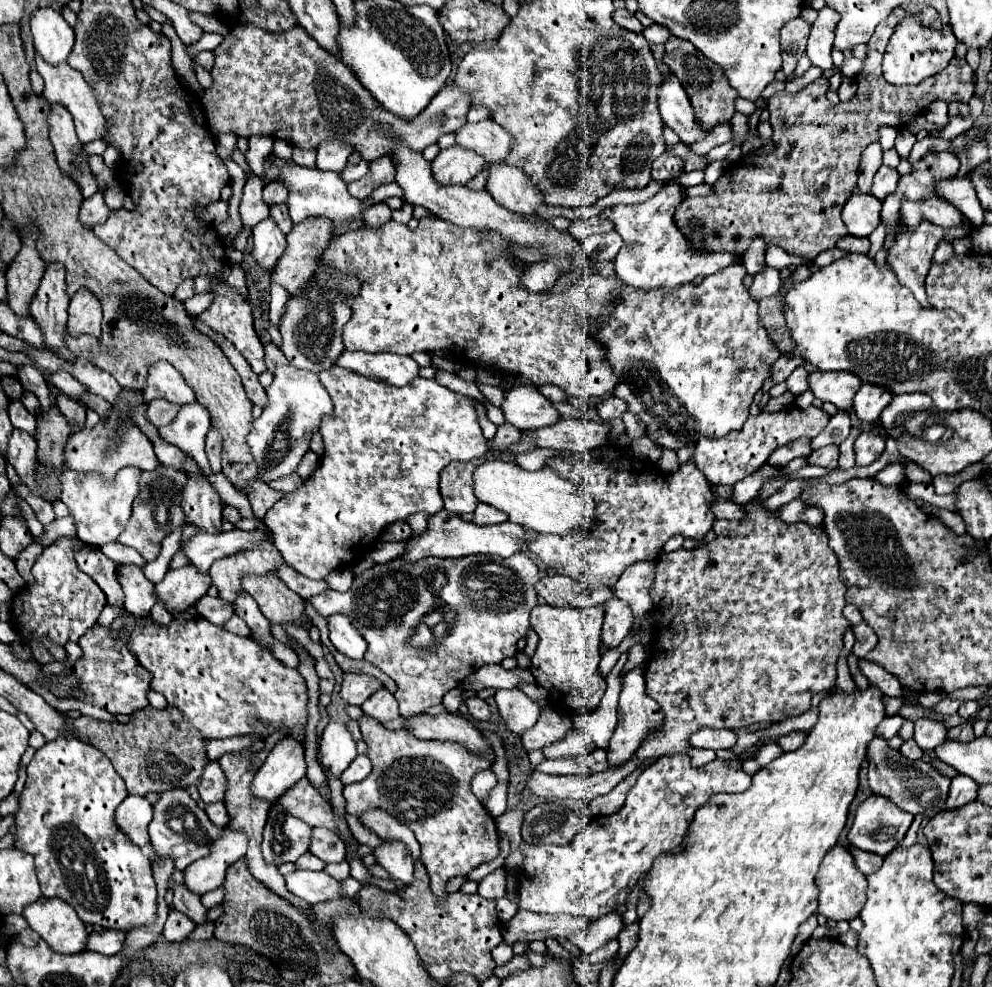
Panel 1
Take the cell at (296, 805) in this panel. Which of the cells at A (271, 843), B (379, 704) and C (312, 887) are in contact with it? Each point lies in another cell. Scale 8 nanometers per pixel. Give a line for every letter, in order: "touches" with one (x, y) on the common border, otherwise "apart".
A: touches (295, 815)
B: apart
C: apart

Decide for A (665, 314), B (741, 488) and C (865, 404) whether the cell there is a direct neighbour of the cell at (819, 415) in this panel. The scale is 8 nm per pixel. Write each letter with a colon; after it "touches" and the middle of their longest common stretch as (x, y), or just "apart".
A: touches (722, 435)
B: touches (749, 474)
C: apart

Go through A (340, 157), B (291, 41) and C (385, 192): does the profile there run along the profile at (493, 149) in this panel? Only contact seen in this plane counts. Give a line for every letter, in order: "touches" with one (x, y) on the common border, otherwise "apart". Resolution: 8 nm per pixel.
A: apart
B: touches (461, 126)
C: apart

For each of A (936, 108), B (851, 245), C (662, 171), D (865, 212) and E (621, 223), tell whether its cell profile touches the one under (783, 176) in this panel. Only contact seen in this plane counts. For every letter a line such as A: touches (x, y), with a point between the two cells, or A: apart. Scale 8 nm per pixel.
A: touches (934, 101)
B: touches (839, 238)
C: apart
D: touches (841, 212)
E: touches (675, 220)

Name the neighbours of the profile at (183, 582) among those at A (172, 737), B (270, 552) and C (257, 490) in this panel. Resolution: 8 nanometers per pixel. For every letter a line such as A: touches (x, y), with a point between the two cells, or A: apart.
A: apart
B: touches (210, 577)
C: apart

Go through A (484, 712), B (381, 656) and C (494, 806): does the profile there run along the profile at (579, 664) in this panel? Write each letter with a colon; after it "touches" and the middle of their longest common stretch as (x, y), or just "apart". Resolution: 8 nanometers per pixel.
A: apart
B: touches (530, 616)
C: apart

